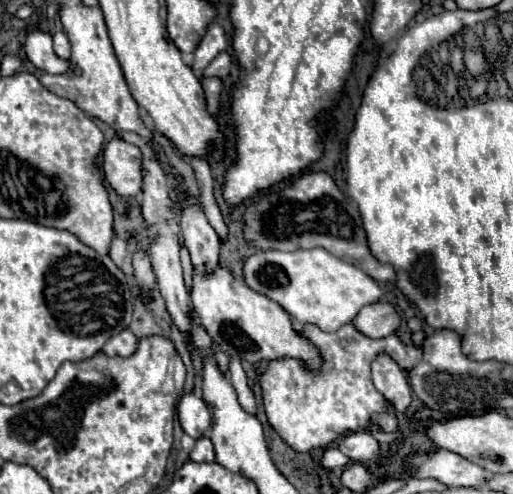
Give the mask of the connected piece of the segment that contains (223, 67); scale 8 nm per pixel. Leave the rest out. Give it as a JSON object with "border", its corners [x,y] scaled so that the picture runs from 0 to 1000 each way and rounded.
{"border":[[[431,107],[396,140],[396,156],[427,156],[427,160],[435,160],[435,156],[442,156],[446,140],[450,140],[450,111]]]}

